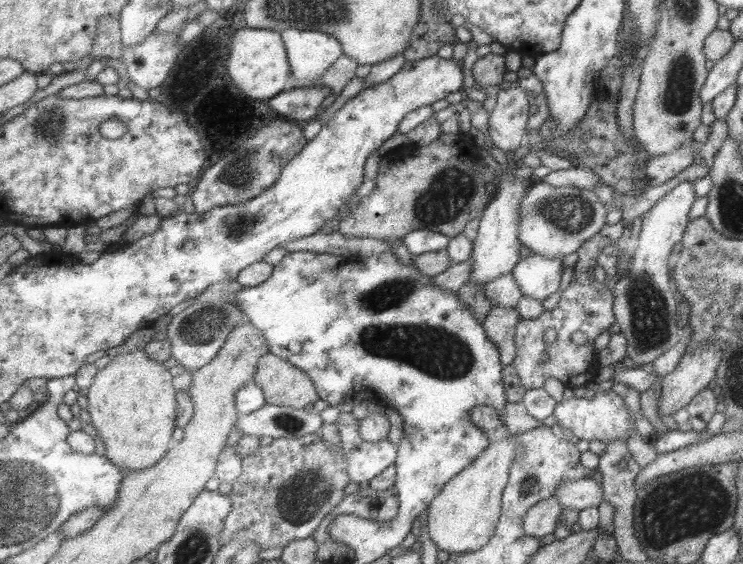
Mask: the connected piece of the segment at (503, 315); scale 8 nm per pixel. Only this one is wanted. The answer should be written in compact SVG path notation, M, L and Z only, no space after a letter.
M493 306L483 322L483 325L489 331L490 339L500 351L502 366L509 365L514 359L515 347L513 337L519 319L520 316L514 308Z

